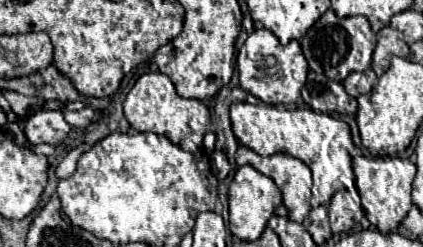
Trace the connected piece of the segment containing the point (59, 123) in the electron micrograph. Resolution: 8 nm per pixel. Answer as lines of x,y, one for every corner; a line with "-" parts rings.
39,111
23,125
23,129
31,145
59,145
71,131
61,111

